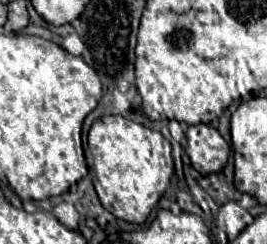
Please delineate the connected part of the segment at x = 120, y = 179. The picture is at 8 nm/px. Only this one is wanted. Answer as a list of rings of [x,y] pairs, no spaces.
[[[105,115],[91,125],[84,153],[88,172],[103,207],[129,223],[145,223],[174,174],[172,147],[165,137],[159,131],[143,127],[121,115]]]

